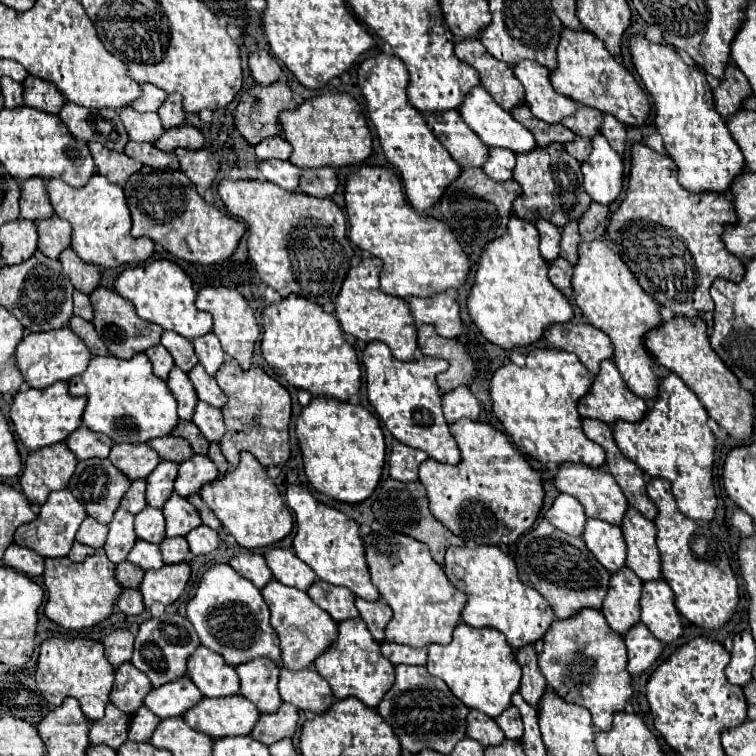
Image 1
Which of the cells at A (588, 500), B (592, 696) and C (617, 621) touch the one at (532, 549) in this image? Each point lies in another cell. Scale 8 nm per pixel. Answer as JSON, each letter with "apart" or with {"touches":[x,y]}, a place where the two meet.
{"A":"apart","B":{"touches":[576,612]},"C":{"touches":[606,591]}}

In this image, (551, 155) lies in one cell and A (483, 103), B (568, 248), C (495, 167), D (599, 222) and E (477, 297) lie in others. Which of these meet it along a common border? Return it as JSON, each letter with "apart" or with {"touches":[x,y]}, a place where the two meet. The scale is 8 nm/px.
{"A":{"touches":[526,152]},"B":{"touches":[568,220]},"C":{"touches":[514,166]},"D":{"touches":[585,210]},"E":{"touches":[523,218]}}

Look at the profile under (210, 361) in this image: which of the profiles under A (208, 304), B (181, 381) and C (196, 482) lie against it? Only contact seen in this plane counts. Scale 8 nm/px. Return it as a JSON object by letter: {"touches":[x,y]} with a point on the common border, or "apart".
{"A":{"touches":[220,343]},"B":"apart","C":"apart"}

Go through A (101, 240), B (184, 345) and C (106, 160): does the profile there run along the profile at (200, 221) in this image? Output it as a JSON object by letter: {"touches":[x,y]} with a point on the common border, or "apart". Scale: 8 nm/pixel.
{"A":{"touches":[131,219]},"B":"apart","C":{"touches":[130,176]}}

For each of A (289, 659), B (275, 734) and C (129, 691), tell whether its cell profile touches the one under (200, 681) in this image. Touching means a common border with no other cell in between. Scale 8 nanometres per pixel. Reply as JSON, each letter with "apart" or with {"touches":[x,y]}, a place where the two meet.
{"A":"apart","B":"apart","C":"apart"}

